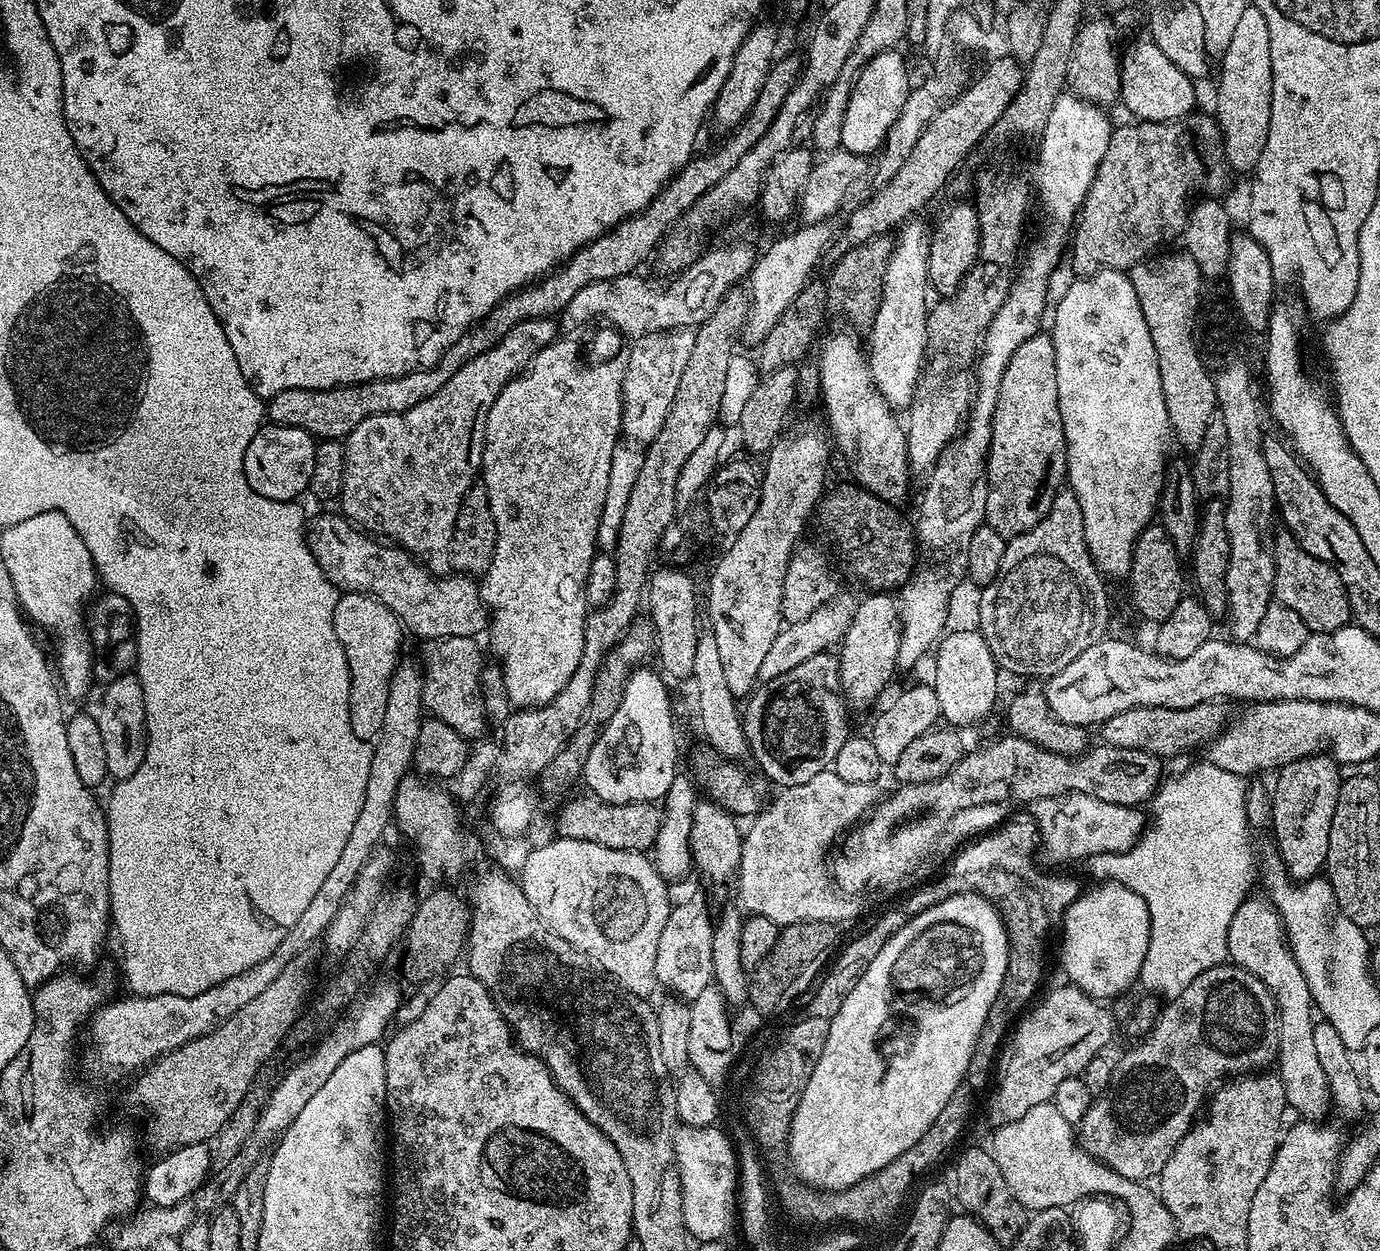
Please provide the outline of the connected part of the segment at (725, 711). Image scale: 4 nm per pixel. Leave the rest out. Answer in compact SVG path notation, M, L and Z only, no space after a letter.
M710 630L701 633L698 647L694 650L694 670L690 680L691 683L696 683L696 716L700 719L700 732L704 735L701 737L721 756L733 762L743 761L743 756L747 757L749 751L748 739L744 733L742 708L738 703L738 697L726 683L718 644Z

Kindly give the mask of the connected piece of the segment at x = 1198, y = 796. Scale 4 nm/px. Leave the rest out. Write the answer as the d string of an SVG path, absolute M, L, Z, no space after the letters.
M1207 762L1196 764L1193 768L1188 768L1185 772L1180 772L1177 776L1170 777L1169 780L1167 777L1160 787L1156 789L1156 794L1150 801L1150 809L1152 808L1150 823L1145 827L1143 835L1136 845L1124 853L1102 853L1090 860L1090 866L1100 875L1100 878L1134 890L1134 894L1138 894L1144 899L1146 906L1150 910L1150 946L1146 950L1146 958L1140 967L1140 979L1138 981L1139 987L1142 986L1148 991L1145 993L1155 994L1157 997L1164 996L1163 999L1165 1001L1173 1000L1178 994L1182 994L1182 990L1186 990L1186 986L1190 986L1190 982L1194 982L1194 978L1198 978L1198 974L1223 964L1229 959L1228 935L1230 934L1230 922L1234 918L1238 906L1244 900L1247 900L1253 891L1252 879L1256 876L1256 860L1252 857L1252 836L1248 833L1250 825L1246 801L1249 787L1249 781L1245 777L1238 774L1230 774L1230 770L1222 770L1222 766L1214 766Z

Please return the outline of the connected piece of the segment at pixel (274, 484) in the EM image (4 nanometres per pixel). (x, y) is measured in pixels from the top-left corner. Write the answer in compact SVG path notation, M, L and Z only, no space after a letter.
M271 422L265 423L250 438L250 446L246 446L244 473L246 482L262 498L271 500L295 501L303 492L309 491L310 474L314 474L314 454L318 441L306 430L298 430L294 426L282 426Z

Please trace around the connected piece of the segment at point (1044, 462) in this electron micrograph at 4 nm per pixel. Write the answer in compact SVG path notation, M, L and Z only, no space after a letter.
M1037 334L1026 338L1010 358L1002 386L998 386L998 406L992 419L992 445L988 451L988 493L986 494L986 523L1006 538L1030 530L1052 509L1057 492L1065 487L1068 474L1068 447L1058 410L1058 370L1051 335Z

